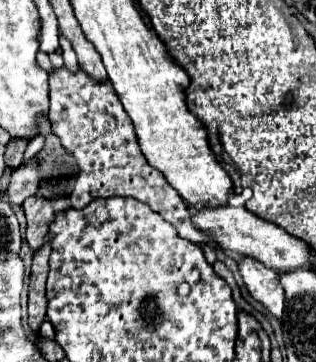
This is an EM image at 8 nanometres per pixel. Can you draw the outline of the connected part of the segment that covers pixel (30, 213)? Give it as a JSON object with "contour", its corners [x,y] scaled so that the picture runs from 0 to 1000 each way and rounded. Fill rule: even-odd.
{"contour":[[[127,541],[89,547],[70,564],[76,586],[82,586],[82,608],[89,608],[89,635],[82,635],[82,669],[95,680],[101,696],[114,696],[152,652],[152,613],[171,602],[171,575],[165,558]]]}

